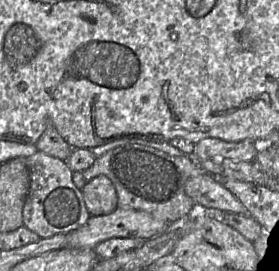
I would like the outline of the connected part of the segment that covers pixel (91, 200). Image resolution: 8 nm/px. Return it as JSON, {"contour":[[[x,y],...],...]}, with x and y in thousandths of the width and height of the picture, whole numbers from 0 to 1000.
{"contour":[[[376,646],[326,661],[290,705],[326,797],[387,793],[423,764],[423,727],[409,683]]]}

